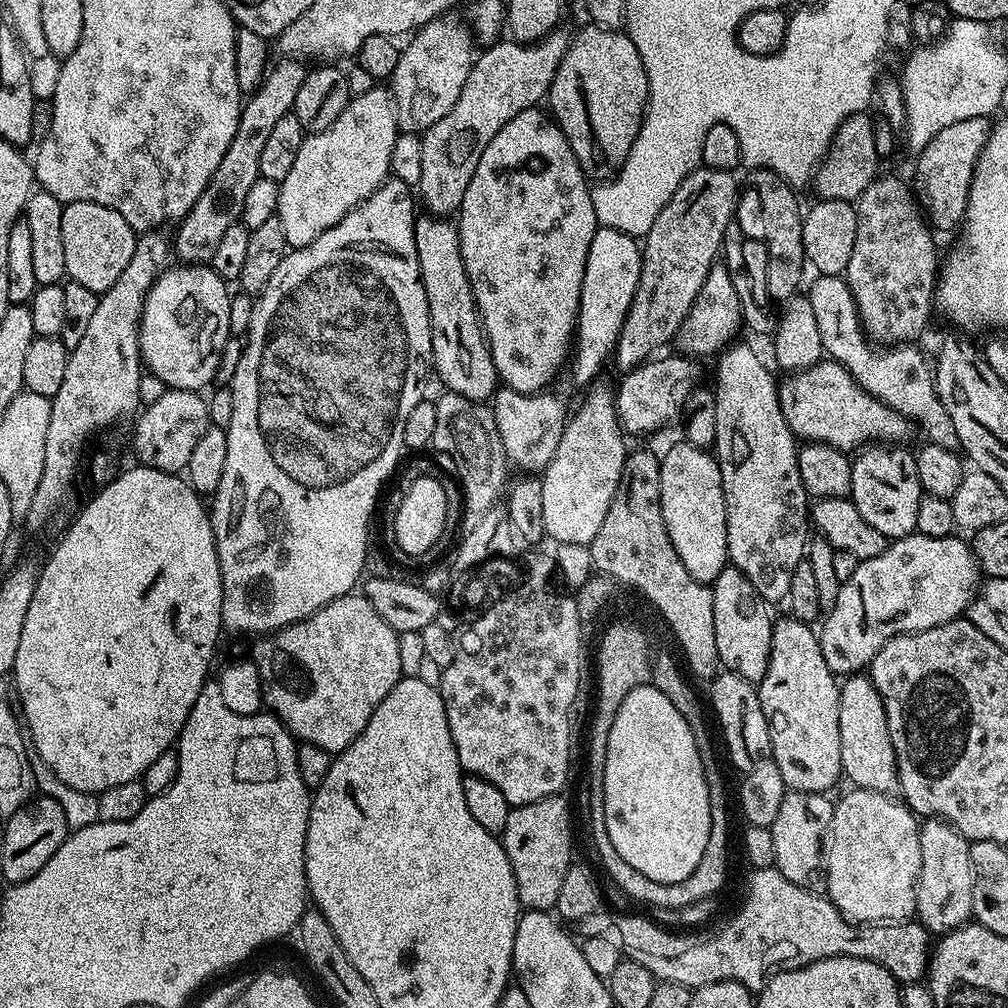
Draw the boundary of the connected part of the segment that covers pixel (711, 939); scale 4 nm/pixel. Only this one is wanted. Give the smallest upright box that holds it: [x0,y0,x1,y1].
[618,866,930,994]

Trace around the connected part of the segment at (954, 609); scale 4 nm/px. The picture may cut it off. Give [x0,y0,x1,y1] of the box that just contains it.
[818,534,982,678]

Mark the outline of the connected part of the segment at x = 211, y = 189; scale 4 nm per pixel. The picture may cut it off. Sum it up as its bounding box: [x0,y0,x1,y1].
[174,58,306,265]

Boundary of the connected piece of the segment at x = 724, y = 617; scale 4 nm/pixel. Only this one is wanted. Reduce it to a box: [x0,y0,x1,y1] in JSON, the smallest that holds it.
[710,566,774,682]

